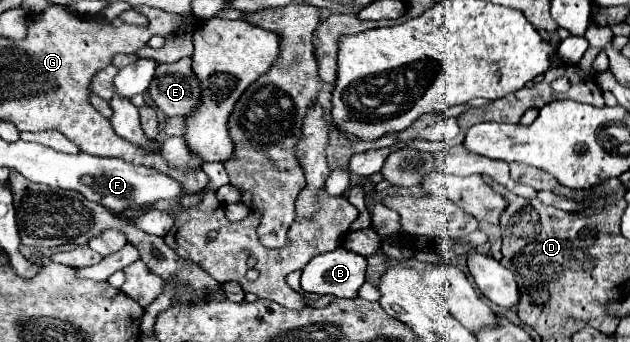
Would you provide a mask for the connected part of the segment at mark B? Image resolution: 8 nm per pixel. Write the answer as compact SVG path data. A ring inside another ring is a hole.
M343 246L329 254L315 256L303 270L301 286L317 294L333 294L337 298L355 298L365 282L367 258Z

